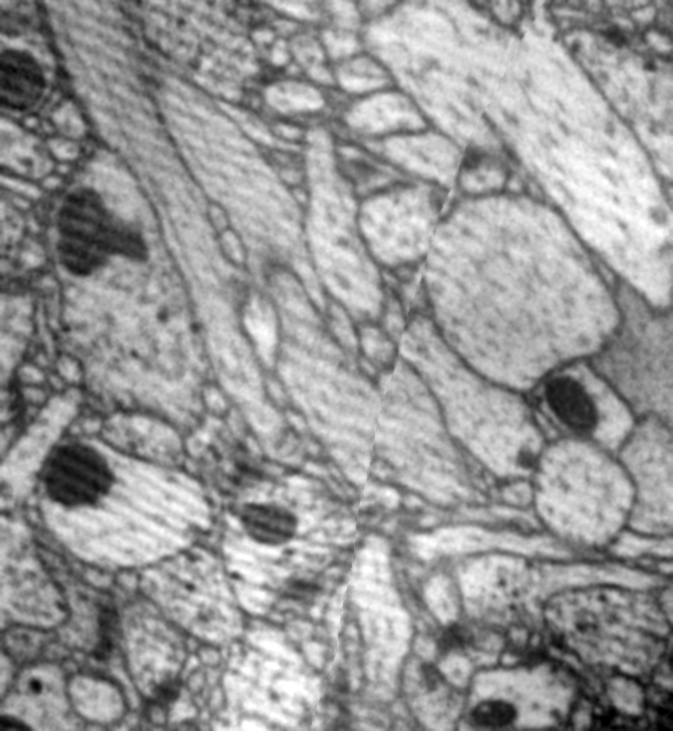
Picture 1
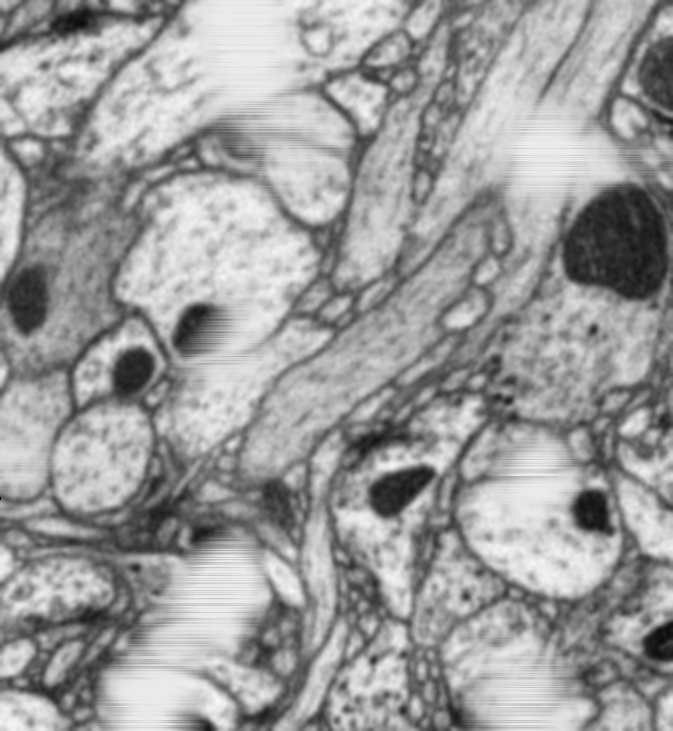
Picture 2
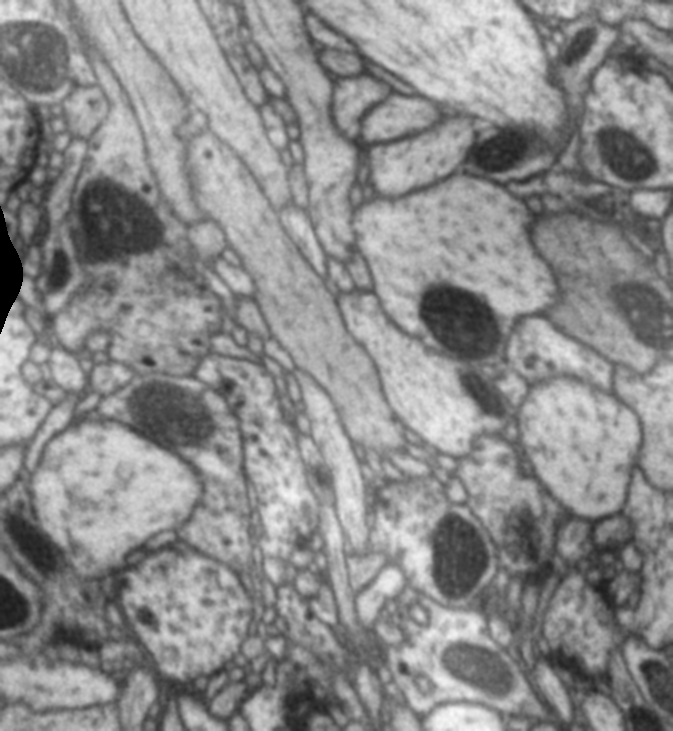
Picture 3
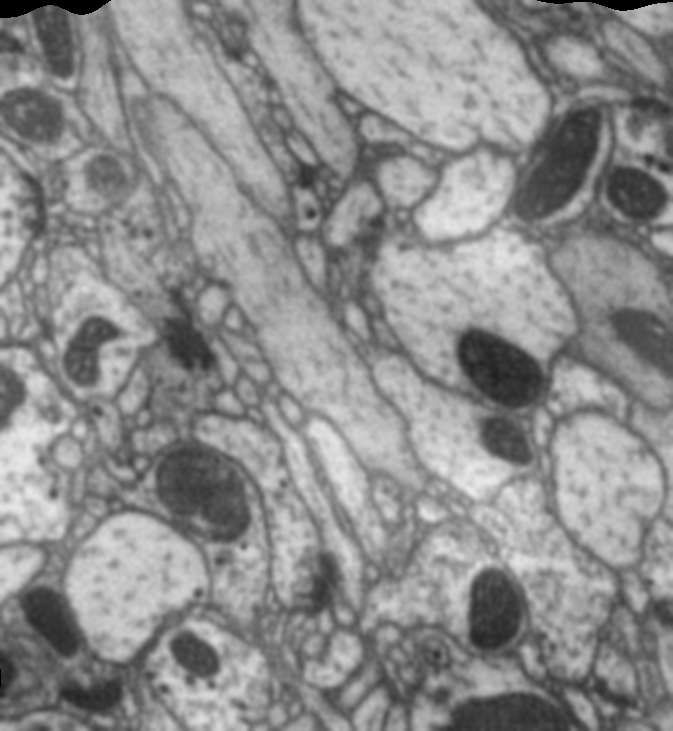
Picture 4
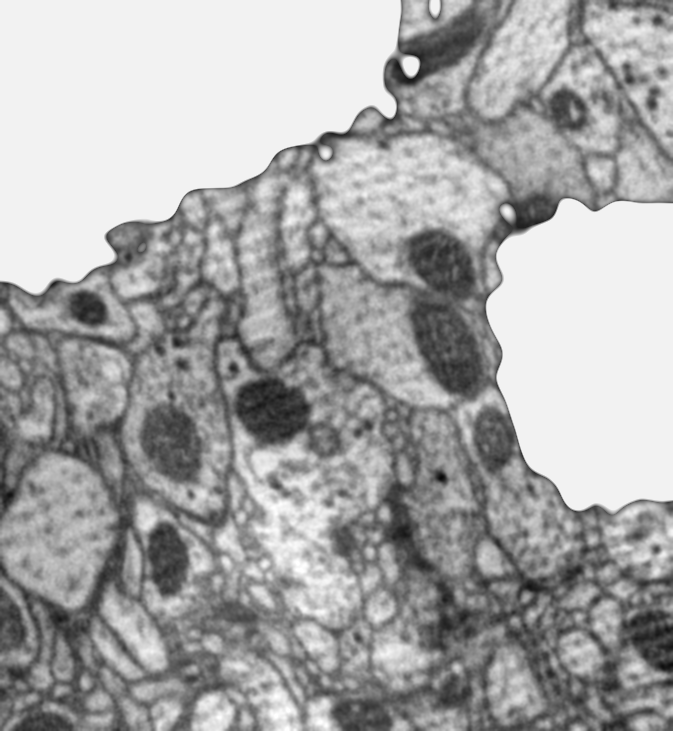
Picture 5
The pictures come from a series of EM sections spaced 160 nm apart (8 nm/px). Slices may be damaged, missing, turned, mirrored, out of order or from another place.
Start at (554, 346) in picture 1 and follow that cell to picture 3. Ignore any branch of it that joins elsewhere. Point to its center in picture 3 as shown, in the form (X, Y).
(445, 261)

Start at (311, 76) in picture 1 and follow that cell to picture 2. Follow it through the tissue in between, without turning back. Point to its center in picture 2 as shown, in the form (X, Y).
(419, 25)

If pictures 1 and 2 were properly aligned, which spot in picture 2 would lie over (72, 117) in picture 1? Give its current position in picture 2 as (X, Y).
(620, 109)

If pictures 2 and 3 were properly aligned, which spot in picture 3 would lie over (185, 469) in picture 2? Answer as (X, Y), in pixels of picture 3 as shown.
(482, 479)

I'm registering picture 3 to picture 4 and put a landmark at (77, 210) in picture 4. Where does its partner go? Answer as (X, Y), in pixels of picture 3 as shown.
(68, 148)

